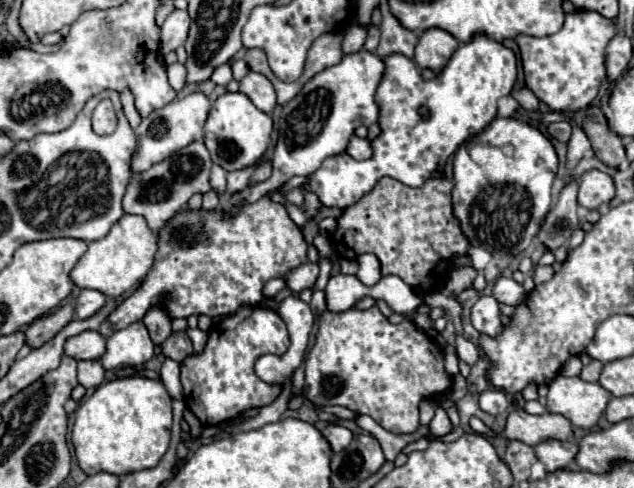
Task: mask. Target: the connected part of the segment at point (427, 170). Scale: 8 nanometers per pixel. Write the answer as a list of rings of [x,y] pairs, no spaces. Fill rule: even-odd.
[[[476,34],[470,42],[460,44],[448,66],[432,80],[422,80],[416,62],[402,54],[390,54],[384,62],[386,72],[376,90],[382,134],[372,140],[374,156],[370,160],[354,160],[344,152],[326,158],[318,172],[310,176],[308,184],[324,206],[348,208],[350,204],[356,204],[382,176],[390,176],[406,186],[418,188],[430,176],[442,174],[446,158],[452,156],[462,142],[482,132],[496,118],[498,100],[512,92],[518,74],[516,54],[486,34]],[[398,100],[404,102],[400,118],[386,120]],[[424,104],[430,110],[428,120],[418,114],[418,108]]]

